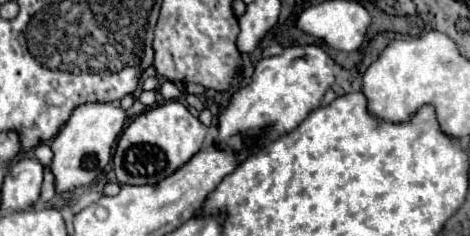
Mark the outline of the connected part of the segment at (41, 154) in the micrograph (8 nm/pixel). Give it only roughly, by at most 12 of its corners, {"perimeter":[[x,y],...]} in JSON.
{"perimeter":[[41,143],[31,153],[41,165],[53,161],[53,151],[49,143]]}

